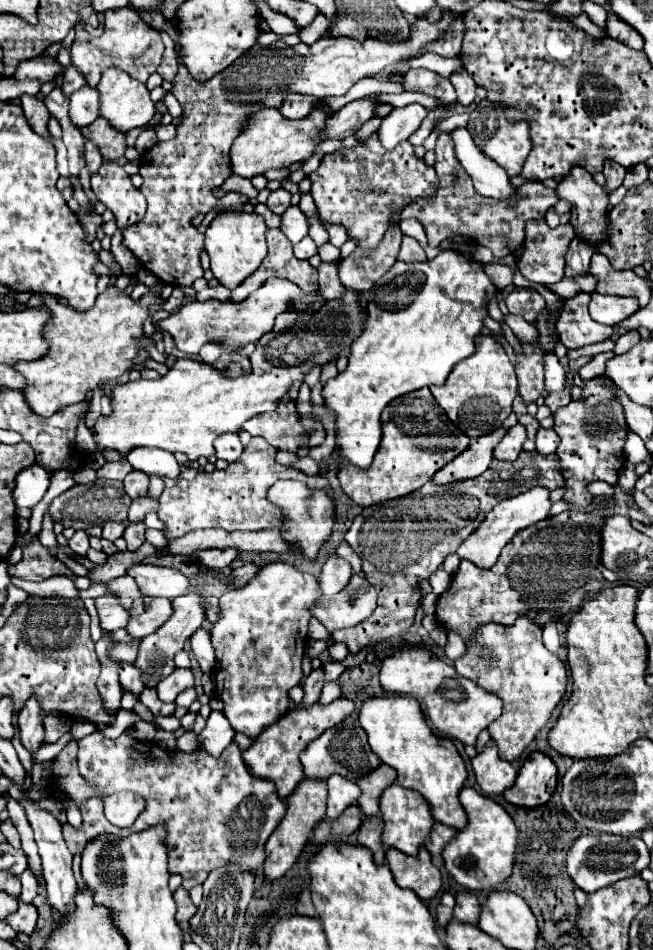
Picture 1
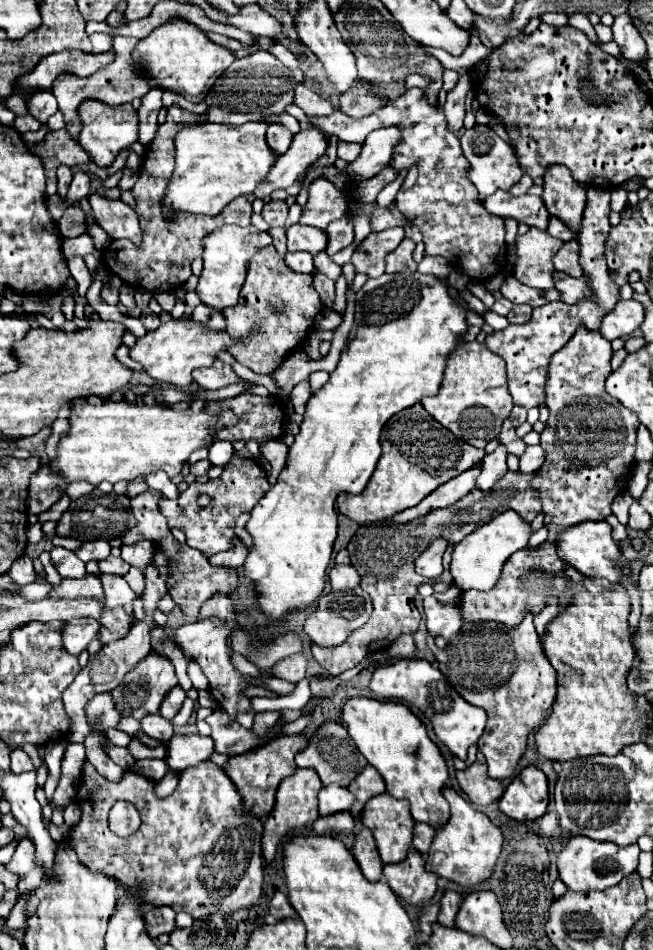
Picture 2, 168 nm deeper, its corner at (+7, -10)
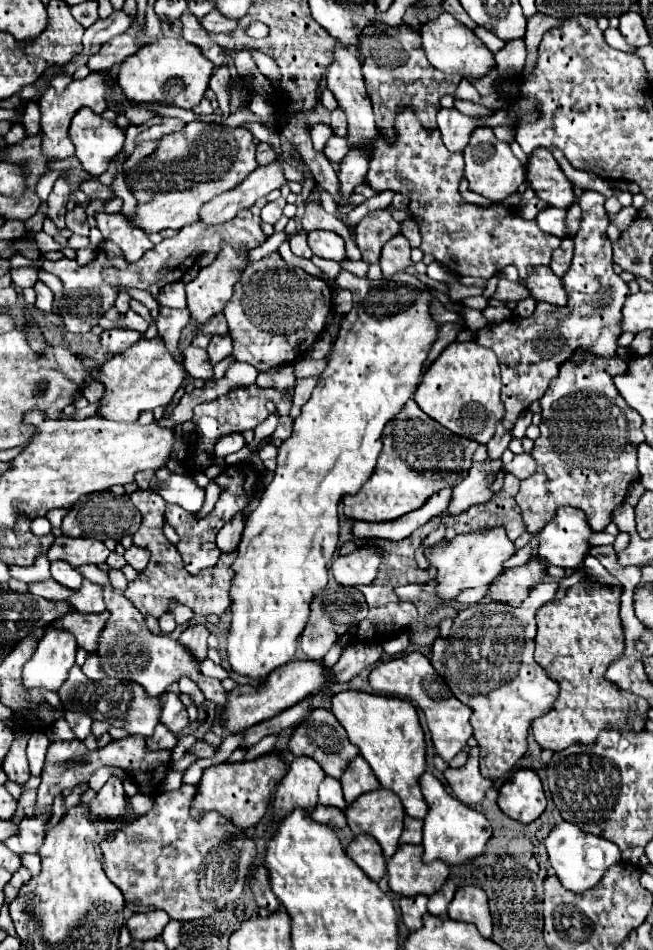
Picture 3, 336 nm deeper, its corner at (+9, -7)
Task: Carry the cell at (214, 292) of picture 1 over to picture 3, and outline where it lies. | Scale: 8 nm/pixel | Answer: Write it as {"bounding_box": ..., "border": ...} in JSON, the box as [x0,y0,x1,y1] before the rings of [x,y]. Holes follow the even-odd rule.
{"bounding_box":[206,334,232,364],"border":[[[214,334],[206,350],[208,350],[208,356],[210,356],[212,364],[224,360],[224,358],[230,356],[230,352],[232,352],[232,340],[230,340],[230,334]]]}

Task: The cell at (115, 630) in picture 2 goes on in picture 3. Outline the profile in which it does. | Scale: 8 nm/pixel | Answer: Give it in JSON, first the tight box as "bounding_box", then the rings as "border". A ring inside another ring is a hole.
{"bounding_box":[54,612,110,652],"border":[[[70,612],[70,614],[62,616],[60,620],[56,620],[54,626],[72,632],[76,636],[76,642],[80,648],[84,648],[86,652],[94,652],[98,648],[98,638],[106,626],[106,618],[110,618],[110,614],[106,614],[106,612],[102,612],[102,614]]]}

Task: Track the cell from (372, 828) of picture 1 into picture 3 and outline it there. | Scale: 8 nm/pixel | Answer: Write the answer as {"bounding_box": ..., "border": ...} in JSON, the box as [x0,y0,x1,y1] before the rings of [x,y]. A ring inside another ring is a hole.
{"bounding_box":[346,834,386,882],"border":[[[358,834],[350,842],[346,852],[366,872],[366,876],[370,876],[374,882],[378,882],[386,874],[386,860],[382,856],[380,844],[372,836]]]}

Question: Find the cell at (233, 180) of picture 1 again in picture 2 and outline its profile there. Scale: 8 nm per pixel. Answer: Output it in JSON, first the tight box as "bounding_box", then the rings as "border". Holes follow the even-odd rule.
{"bounding_box":[254,125,326,199],"border":[[[310,125],[308,129],[294,135],[292,147],[288,153],[280,155],[272,169],[268,171],[266,179],[256,187],[254,195],[256,198],[264,199],[276,189],[290,187],[296,177],[314,161],[318,161],[326,153],[326,139],[320,129]]]}

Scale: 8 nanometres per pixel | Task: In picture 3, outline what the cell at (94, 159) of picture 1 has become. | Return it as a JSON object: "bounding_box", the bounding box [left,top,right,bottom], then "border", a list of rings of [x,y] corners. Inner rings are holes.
{"bounding_box":[78,180,114,200],"border":[[[88,180],[88,182],[82,182],[80,186],[78,186],[88,198],[102,198],[102,200],[108,200],[108,198],[112,198],[114,194],[112,194],[112,190],[108,188],[108,186],[104,186],[104,184],[100,184],[100,182],[94,182],[94,180]]]}

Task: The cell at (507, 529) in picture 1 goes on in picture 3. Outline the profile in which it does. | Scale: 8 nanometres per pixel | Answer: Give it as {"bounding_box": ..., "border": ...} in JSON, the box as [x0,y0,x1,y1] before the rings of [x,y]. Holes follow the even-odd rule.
{"bounding_box":[430,526,516,602],"border":[[[494,526],[486,530],[476,530],[470,534],[456,536],[450,540],[446,548],[434,548],[430,552],[430,564],[438,568],[438,596],[440,600],[448,602],[458,596],[458,592],[466,588],[478,588],[478,586],[488,586],[496,576],[502,574],[504,562],[516,552],[514,542],[508,538],[504,526]]]}

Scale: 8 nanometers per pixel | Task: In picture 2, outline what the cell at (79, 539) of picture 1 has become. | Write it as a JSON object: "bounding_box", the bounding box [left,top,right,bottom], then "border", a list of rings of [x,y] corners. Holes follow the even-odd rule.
{"bounding_box":[50,547,86,579],"border":[[[54,547],[50,551],[50,559],[56,567],[56,571],[60,573],[62,579],[82,579],[86,575],[86,569],[84,569],[84,563],[76,557],[74,551],[68,551],[68,549],[62,549],[62,547]]]}

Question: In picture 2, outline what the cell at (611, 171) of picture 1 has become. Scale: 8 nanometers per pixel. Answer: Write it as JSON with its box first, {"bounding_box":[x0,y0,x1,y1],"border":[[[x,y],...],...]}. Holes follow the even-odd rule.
{"bounding_box":[484,187,620,427],"border":[[[590,187],[588,203],[582,217],[582,229],[578,233],[578,243],[580,243],[580,265],[584,269],[584,277],[588,277],[588,287],[592,295],[580,299],[576,305],[554,301],[542,307],[536,307],[528,323],[508,325],[504,331],[494,331],[484,341],[488,349],[498,349],[498,355],[506,361],[508,389],[510,389],[510,395],[514,397],[514,409],[510,413],[514,427],[526,421],[528,409],[540,407],[544,403],[544,385],[546,385],[550,357],[556,351],[560,351],[580,327],[586,327],[588,331],[598,331],[604,315],[610,313],[620,301],[620,287],[610,279],[606,257],[604,257],[604,245],[610,233],[608,215],[610,215],[610,191],[602,187]]]}

